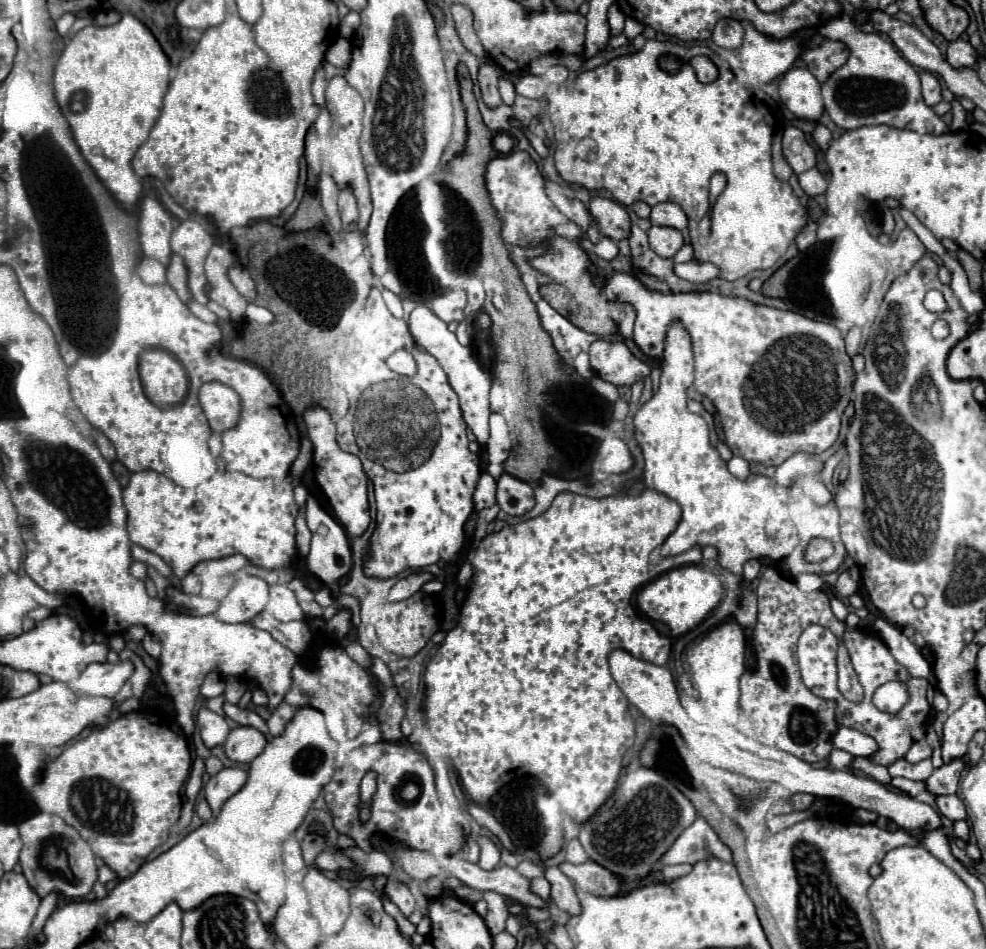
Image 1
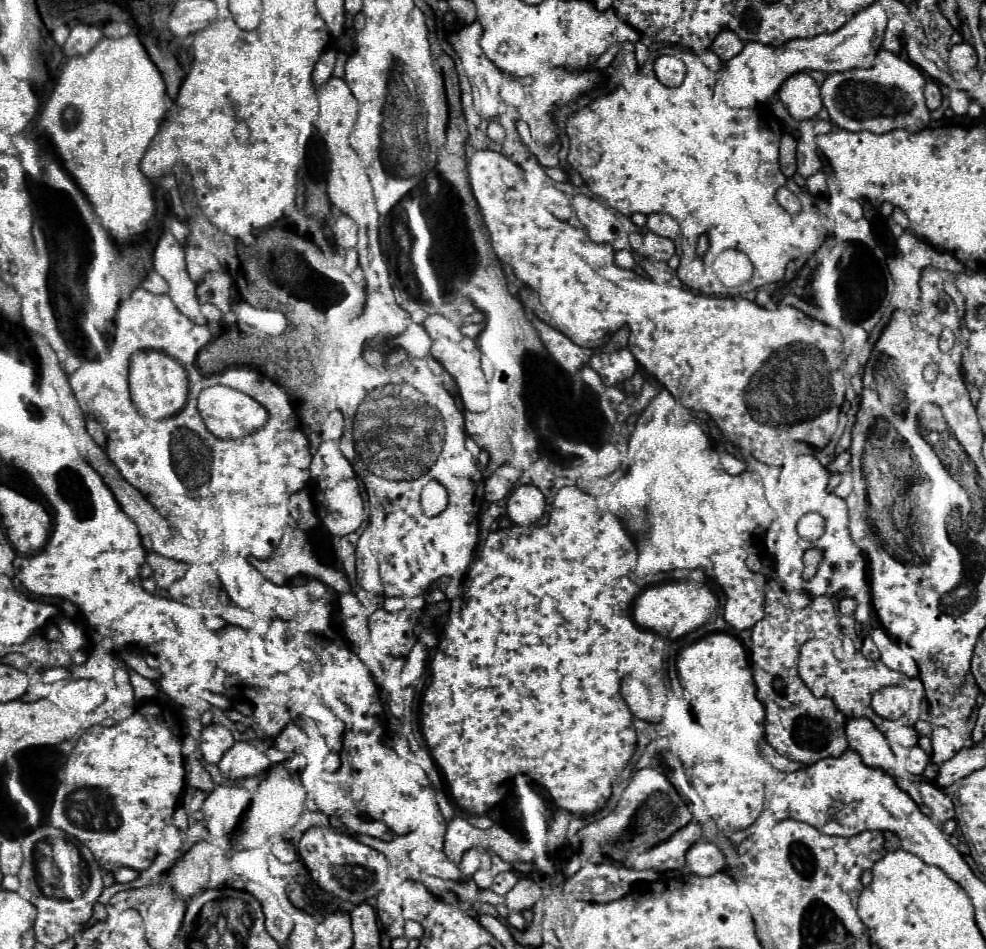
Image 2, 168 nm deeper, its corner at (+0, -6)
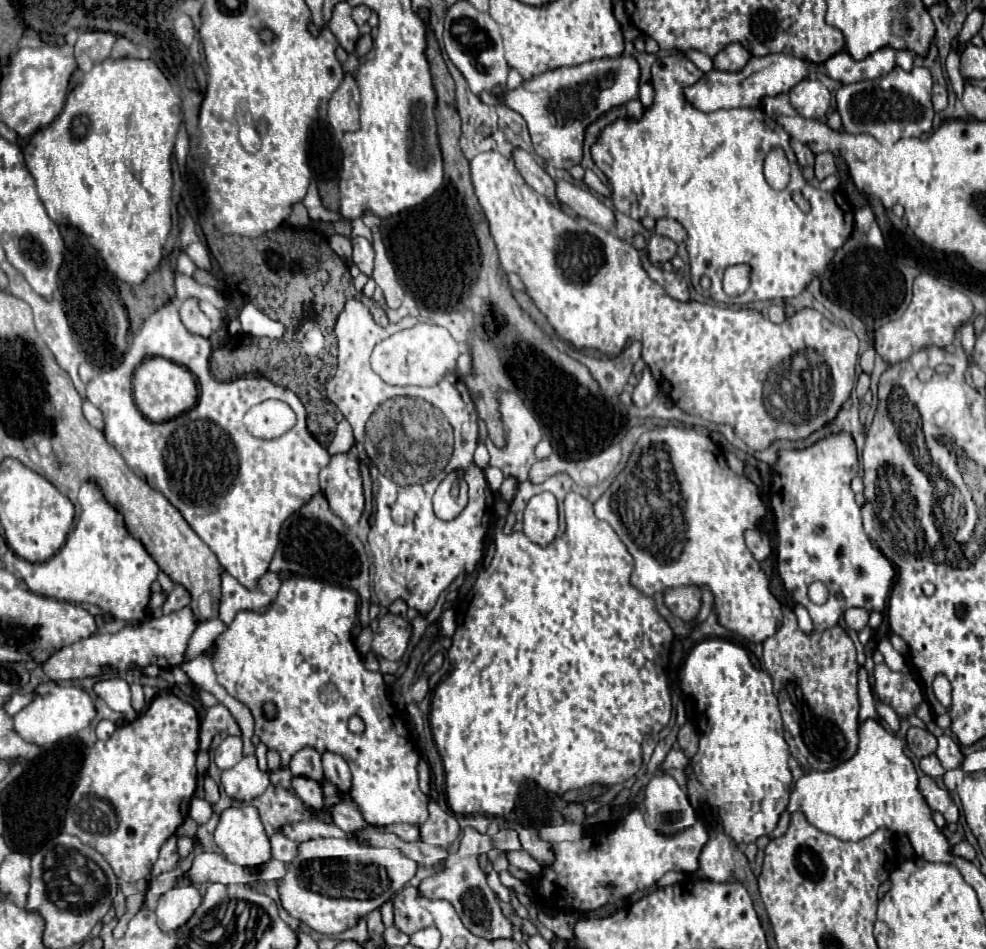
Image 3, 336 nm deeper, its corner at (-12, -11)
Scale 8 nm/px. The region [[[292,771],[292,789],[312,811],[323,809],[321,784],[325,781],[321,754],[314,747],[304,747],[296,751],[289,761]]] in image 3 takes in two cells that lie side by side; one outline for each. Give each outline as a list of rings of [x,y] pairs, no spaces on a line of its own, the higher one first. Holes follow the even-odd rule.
[[[304,747],[296,751],[289,761],[292,775],[305,775],[322,784],[325,781],[321,762],[321,754],[314,747]]]
[[[292,775],[291,778],[292,789],[294,789],[296,796],[312,811],[319,812],[322,810],[323,795],[321,783],[305,775]]]

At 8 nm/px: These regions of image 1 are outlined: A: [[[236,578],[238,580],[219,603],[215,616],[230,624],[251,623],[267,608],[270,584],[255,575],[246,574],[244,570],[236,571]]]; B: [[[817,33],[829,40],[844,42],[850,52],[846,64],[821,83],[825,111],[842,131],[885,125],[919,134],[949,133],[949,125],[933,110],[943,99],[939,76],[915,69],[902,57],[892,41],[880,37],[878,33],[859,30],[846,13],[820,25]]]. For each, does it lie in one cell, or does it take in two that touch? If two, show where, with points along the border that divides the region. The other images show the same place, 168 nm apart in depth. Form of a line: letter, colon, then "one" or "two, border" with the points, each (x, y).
A: one
B: two, border (919, 70), (920, 93), (923, 101), (932, 107)

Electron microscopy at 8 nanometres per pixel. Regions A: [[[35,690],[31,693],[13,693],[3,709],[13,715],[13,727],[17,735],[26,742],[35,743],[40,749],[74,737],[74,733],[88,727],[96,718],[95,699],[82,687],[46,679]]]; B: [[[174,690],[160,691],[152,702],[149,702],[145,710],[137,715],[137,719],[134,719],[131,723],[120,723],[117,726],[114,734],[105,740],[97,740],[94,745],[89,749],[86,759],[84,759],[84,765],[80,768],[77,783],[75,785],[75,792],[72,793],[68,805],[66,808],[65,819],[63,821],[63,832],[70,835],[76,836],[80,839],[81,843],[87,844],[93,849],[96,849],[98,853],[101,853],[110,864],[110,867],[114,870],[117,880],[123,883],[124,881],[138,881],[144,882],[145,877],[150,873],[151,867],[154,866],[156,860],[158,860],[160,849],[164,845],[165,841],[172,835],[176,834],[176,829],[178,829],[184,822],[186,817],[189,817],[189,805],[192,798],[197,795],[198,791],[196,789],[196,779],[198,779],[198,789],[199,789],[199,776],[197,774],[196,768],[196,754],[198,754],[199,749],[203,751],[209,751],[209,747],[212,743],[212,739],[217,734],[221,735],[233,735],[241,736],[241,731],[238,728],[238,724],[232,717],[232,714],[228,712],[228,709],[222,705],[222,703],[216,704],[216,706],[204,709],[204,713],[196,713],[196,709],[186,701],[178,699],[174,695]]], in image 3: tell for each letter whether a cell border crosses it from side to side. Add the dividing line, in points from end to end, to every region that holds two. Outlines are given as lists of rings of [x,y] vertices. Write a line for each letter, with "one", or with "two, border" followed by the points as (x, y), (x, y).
A: two, border (35, 691), (33, 699), (13, 716)
B: two, border (201, 715), (198, 732), (199, 748)

